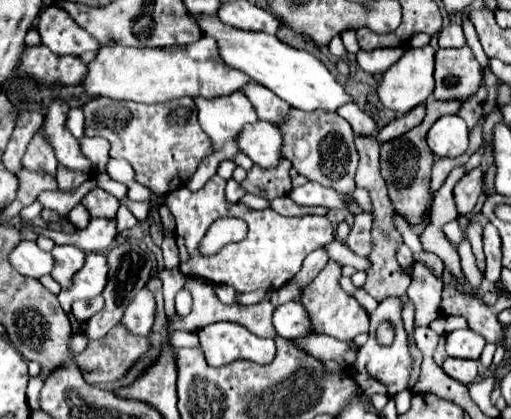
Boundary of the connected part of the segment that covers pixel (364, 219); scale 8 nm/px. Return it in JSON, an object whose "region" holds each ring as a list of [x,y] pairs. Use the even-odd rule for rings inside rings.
{"region":[[[361,213],[355,217],[355,223],[353,223],[351,233],[347,237],[347,245],[355,255],[369,255],[371,253],[371,247],[373,247],[371,223],[373,223],[373,217],[369,213]]]}

